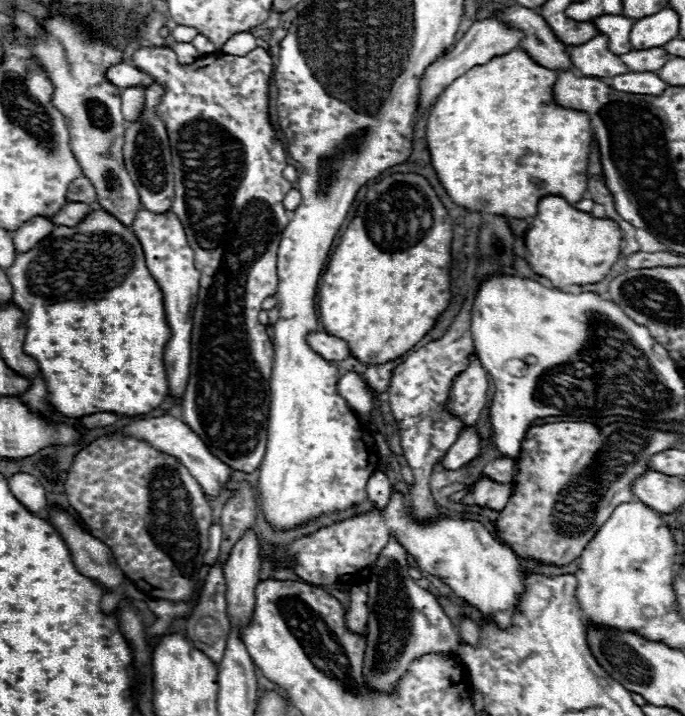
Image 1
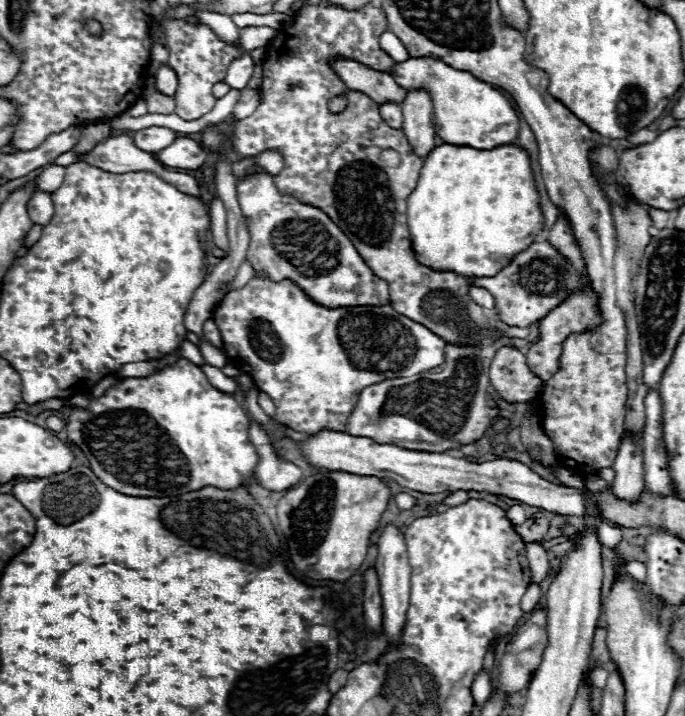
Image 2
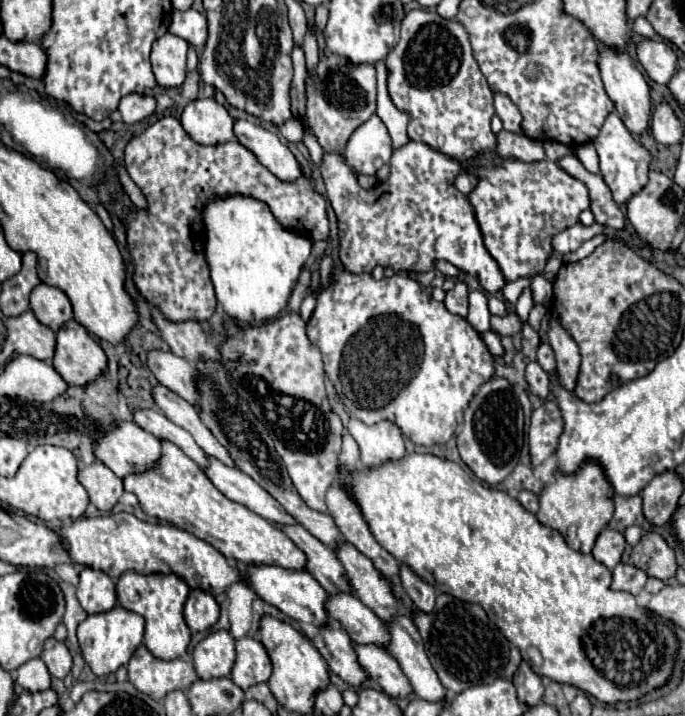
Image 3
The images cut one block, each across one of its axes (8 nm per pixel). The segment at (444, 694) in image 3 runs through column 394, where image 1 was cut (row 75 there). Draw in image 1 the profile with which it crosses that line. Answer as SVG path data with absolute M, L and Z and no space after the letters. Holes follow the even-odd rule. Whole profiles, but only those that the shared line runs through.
M656 72L618 74L610 80L610 86L614 90L624 90L630 94L648 94L648 96L660 96L668 88L668 84Z

